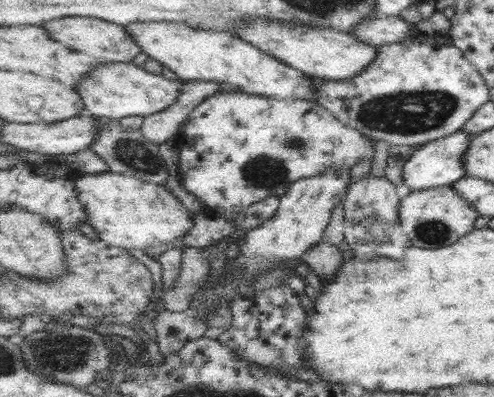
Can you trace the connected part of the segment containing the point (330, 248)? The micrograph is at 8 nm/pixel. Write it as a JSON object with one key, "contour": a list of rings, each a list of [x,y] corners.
{"contour":[[[325,240],[308,250],[301,260],[312,268],[321,282],[331,282],[346,262],[341,250]]]}

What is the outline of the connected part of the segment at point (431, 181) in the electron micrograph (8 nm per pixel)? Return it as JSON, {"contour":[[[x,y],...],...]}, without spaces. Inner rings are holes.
{"contour":[[[459,131],[445,138],[432,140],[419,147],[405,162],[403,168],[405,184],[412,191],[424,191],[453,185],[455,182],[467,177],[467,169],[465,169],[463,158],[465,158],[471,142],[473,142],[473,135],[475,134]]]}

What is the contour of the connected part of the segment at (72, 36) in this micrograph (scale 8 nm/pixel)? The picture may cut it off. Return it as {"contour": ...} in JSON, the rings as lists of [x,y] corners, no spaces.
{"contour":[[[67,16],[67,18],[57,18],[41,24],[50,33],[50,36],[68,46],[75,51],[89,53],[97,59],[101,59],[103,64],[116,62],[133,62],[139,54],[144,53],[144,49],[134,40],[132,34],[127,31],[127,27],[113,21],[103,19],[91,19],[85,16]]]}

